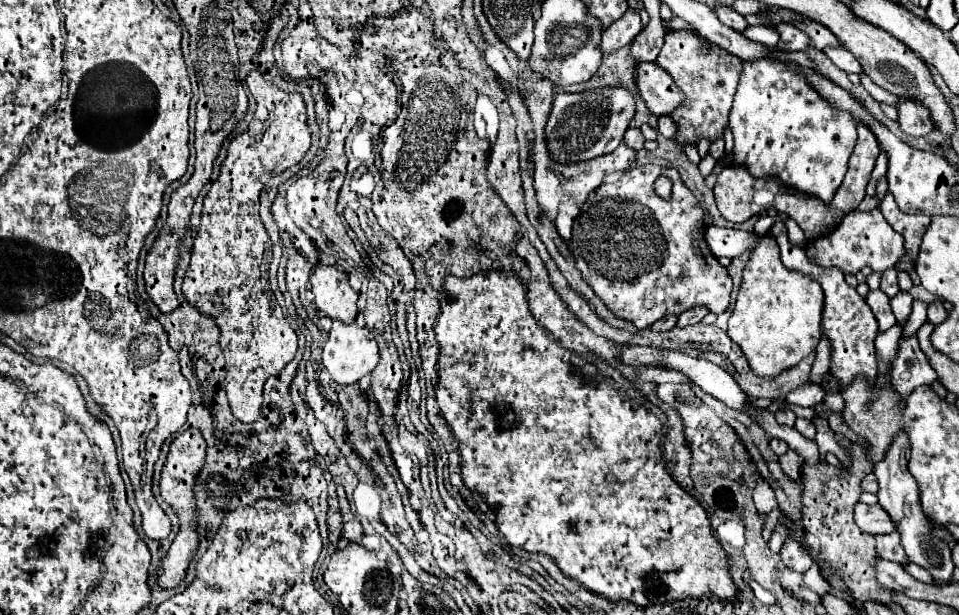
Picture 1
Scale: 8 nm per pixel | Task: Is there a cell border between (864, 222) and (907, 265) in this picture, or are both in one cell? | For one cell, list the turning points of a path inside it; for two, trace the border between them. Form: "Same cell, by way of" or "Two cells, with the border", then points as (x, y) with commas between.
Two cells, with the border (879, 208), (885, 219), (889, 222), (889, 225), (897, 233), (900, 233), (900, 236), (903, 236), (904, 239), (904, 255), (895, 266)

